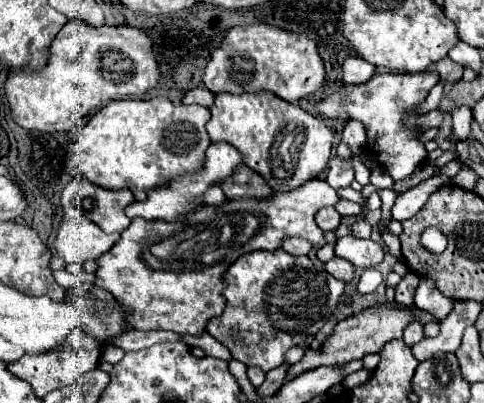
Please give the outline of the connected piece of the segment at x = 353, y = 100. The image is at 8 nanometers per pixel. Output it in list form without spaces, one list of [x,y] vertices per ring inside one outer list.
[[[415,73],[415,75],[373,75],[367,83],[341,87],[335,95],[319,101],[319,111],[325,117],[331,119],[357,119],[367,129],[367,149],[375,153],[377,163],[393,177],[393,179],[405,179],[413,175],[413,171],[425,161],[425,147],[419,141],[421,133],[415,133],[407,129],[401,121],[403,117],[417,115],[413,113],[413,105],[419,105],[425,101],[427,93],[439,83],[437,73]]]

